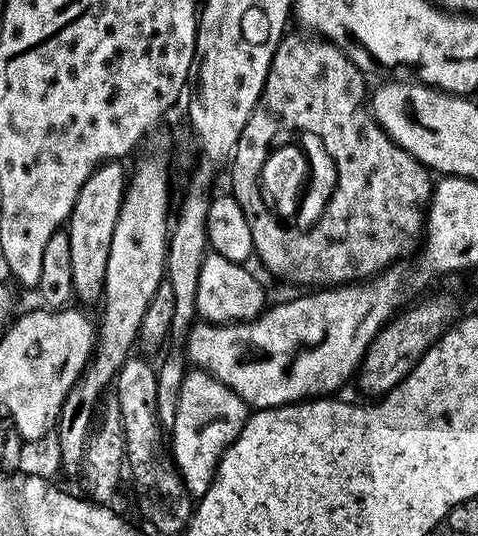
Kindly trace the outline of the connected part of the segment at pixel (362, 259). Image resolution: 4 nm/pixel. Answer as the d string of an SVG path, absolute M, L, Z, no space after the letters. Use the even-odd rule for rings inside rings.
M292 32L285 33L283 45L287 48L281 48L276 51L275 56L272 57L272 67L268 73L268 83L264 85L264 92L259 103L255 106L254 112L248 124L242 130L242 136L239 137L239 142L236 145L236 150L233 154L230 168L230 182L232 190L230 190L231 197L233 197L239 207L242 208L243 215L246 216L246 222L250 227L251 240L255 257L264 262L264 266L272 274L277 274L280 278L285 278L288 282L297 282L298 285L304 286L300 288L331 288L341 284L351 284L357 280L367 280L377 272L385 269L386 264L392 264L401 257L400 254L400 234L396 230L405 230L406 233L412 234L421 229L422 215L427 211L429 202L432 201L432 191L434 189L434 178L427 166L422 165L414 156L410 156L410 152L406 152L398 143L393 142L392 138L382 129L372 116L371 109L366 105L366 90L364 94L364 81L366 75L363 70L359 70L350 59L344 55L344 51L336 46L328 44L320 44L317 50L299 50L298 47L303 44L305 35L303 33L292 34ZM296 130L302 131L302 134L310 135L311 137L322 140L323 146L330 156L336 162L336 188L332 192L332 198L328 202L328 209L320 217L319 221L312 227L303 230L301 227L294 226L294 228L285 228L285 224L274 212L266 199L262 187L260 185L260 176L263 166L271 153L273 146L277 143L276 138L288 132Z

